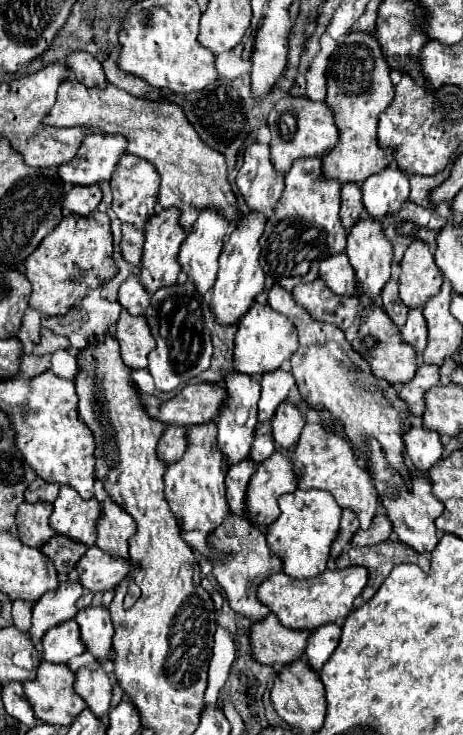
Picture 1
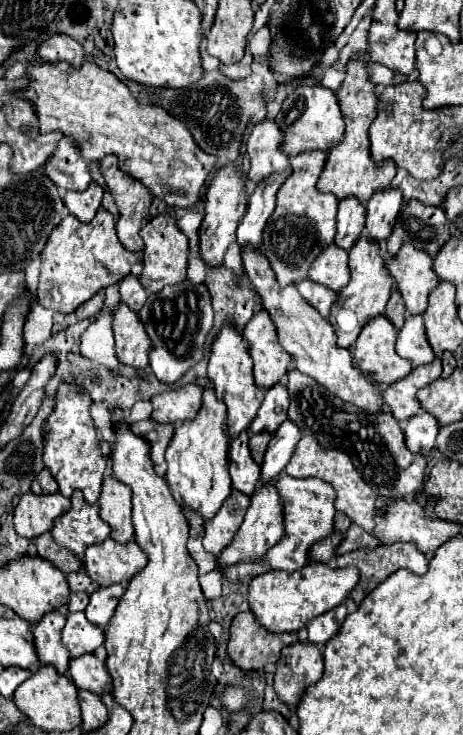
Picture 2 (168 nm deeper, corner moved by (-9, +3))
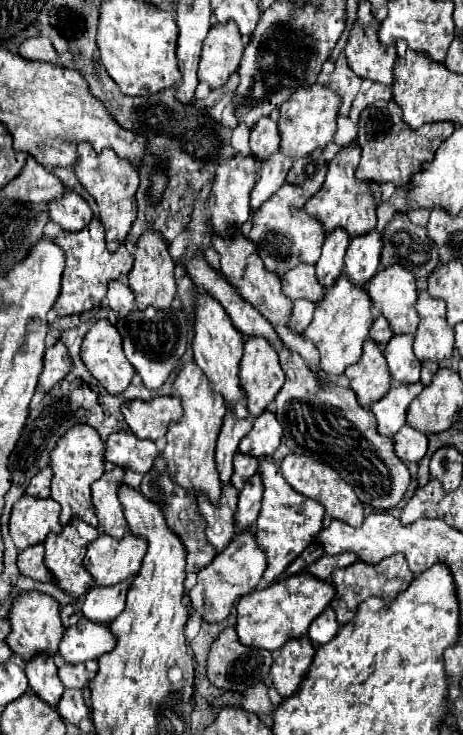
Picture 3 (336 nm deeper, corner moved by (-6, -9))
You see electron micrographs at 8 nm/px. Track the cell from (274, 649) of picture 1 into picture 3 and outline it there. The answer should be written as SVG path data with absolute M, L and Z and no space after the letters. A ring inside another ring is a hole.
M225 628L217 640L211 644L209 650L209 658L207 658L207 678L213 686L221 688L221 690L235 690L235 692L243 692L249 686L255 686L257 682L261 682L263 676L269 674L273 656L269 652L265 652L263 648L245 648L239 640L237 634L233 632L233 628Z

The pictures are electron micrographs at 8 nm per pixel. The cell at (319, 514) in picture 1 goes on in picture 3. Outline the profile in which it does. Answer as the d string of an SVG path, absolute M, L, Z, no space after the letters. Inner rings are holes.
M267 458L259 460L259 474L263 482L263 502L261 502L261 512L253 530L255 530L257 546L267 556L267 568L263 578L267 584L271 584L289 566L289 562L293 562L309 544L313 544L313 538L323 528L321 522L323 522L325 510L315 500L309 500L307 496L301 496L299 492L295 492L283 480L281 470L275 462Z

